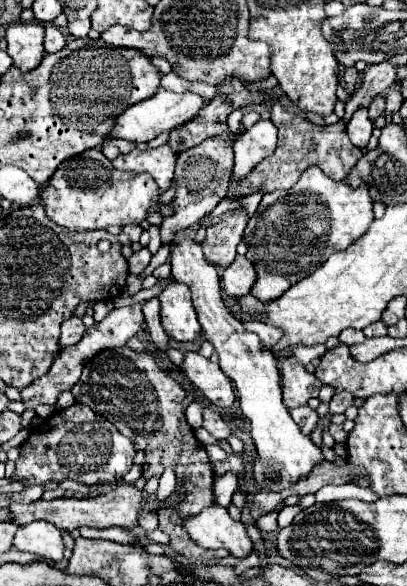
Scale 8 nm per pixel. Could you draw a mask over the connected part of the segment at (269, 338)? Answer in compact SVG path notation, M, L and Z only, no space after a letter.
M242 321L244 323L244 329L246 331L252 331L256 333L260 339L262 339L262 347L264 349L272 349L284 335L284 331L280 331L278 327L272 327L268 323L262 323L262 321Z

